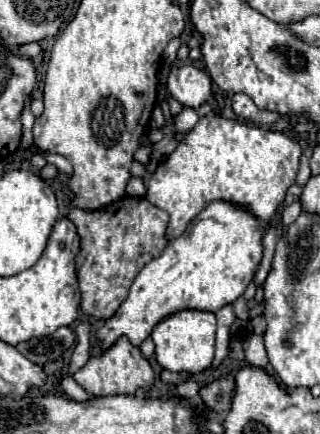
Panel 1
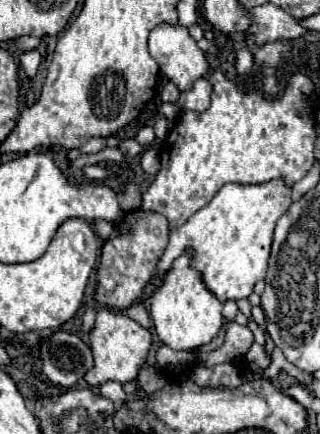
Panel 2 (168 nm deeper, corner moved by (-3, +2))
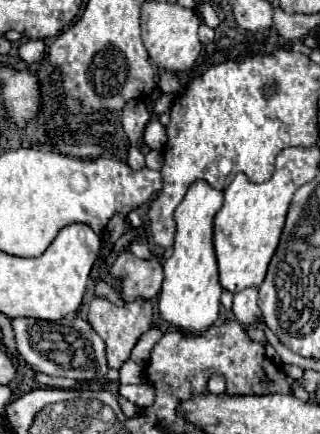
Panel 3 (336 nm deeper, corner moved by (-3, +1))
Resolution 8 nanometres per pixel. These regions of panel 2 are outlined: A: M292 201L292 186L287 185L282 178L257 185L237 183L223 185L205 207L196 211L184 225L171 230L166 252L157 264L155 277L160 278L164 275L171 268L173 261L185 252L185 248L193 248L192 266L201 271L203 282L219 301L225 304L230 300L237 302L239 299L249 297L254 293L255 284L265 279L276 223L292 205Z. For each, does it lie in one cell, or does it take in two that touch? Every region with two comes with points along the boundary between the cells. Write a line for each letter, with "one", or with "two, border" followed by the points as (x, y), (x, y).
A: one

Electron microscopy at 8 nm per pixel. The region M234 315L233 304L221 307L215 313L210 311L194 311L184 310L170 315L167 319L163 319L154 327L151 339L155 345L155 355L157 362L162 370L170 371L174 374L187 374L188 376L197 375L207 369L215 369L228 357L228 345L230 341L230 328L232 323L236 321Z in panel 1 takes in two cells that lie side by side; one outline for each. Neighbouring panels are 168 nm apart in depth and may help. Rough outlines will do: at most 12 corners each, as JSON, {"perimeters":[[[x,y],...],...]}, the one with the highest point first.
{"perimeters":[[[233,304],[215,311],[215,357],[210,368],[228,357],[230,328],[237,318]],[[184,310],[154,327],[162,370],[197,375],[215,357],[217,319]]]}

